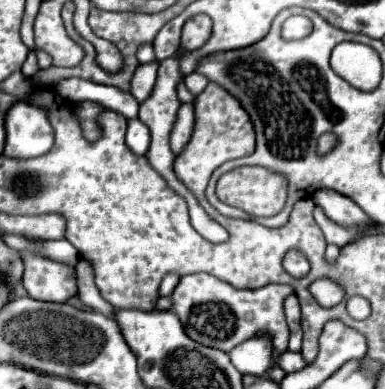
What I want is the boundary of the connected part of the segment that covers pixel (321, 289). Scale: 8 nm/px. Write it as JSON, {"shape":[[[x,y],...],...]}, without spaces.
{"shape":[[[316,279],[310,285],[310,291],[321,307],[334,307],[346,297],[344,287],[332,279]]]}

